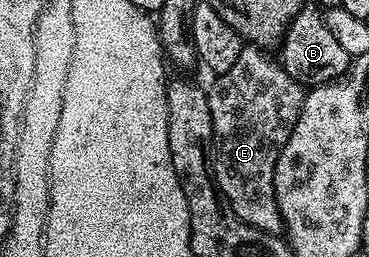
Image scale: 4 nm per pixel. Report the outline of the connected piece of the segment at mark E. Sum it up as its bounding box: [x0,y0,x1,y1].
[206,46,305,234]

